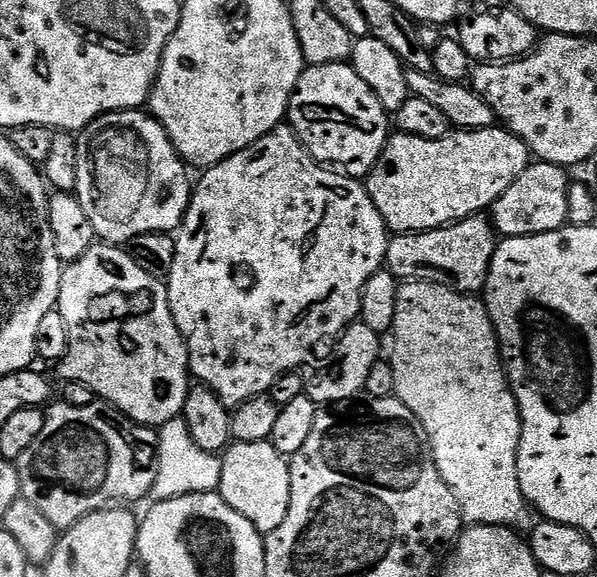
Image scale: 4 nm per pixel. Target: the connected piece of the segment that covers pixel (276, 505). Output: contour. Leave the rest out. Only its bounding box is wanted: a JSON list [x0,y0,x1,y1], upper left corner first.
[220,441,290,533]

